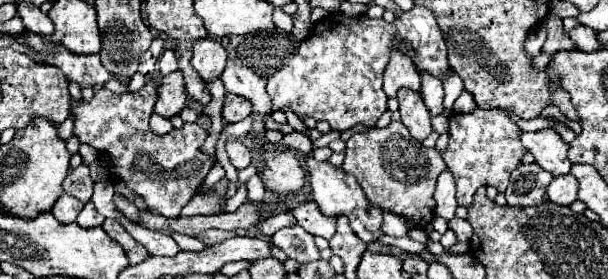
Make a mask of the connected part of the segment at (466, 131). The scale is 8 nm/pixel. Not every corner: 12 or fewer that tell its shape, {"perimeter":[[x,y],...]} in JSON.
{"perimeter":[[503,110],[449,116],[459,206],[505,192],[527,148]]}

